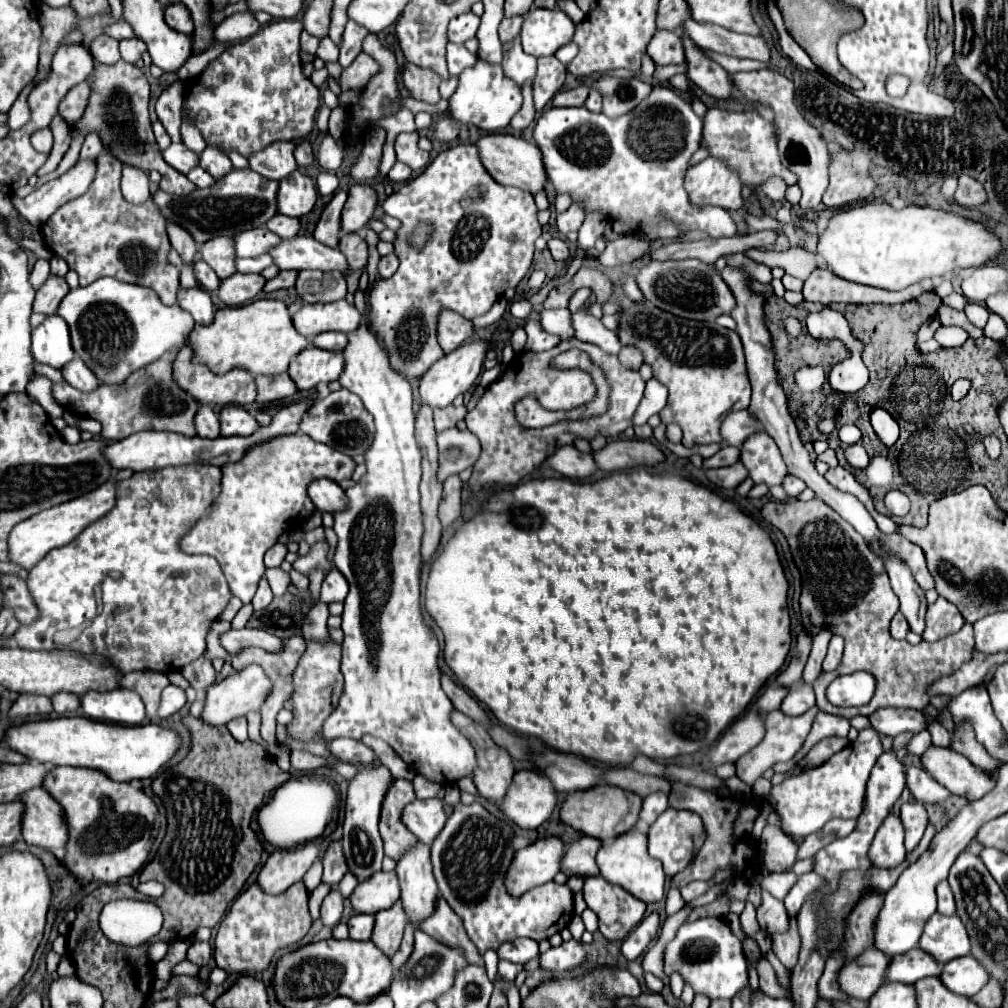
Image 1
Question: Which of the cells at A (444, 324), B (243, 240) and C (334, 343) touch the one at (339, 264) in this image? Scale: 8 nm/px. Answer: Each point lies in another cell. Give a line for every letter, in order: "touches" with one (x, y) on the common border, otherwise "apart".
A: apart
B: touches (273, 245)
C: apart

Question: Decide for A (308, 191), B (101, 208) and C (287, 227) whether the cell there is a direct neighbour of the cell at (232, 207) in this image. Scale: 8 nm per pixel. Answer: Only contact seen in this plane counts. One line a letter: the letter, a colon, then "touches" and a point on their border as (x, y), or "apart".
A: touches (275, 198)
B: touches (159, 210)
C: touches (268, 220)

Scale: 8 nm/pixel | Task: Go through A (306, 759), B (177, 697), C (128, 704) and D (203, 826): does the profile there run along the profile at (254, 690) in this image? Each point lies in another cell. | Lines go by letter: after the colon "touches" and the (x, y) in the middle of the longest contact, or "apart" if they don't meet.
A: apart
B: apart
C: apart
D: touches (211, 724)

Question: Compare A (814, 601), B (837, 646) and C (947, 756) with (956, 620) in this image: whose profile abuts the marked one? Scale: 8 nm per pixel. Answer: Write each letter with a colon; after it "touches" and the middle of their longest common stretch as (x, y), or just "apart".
A: touches (945, 637)
B: apart
C: apart

